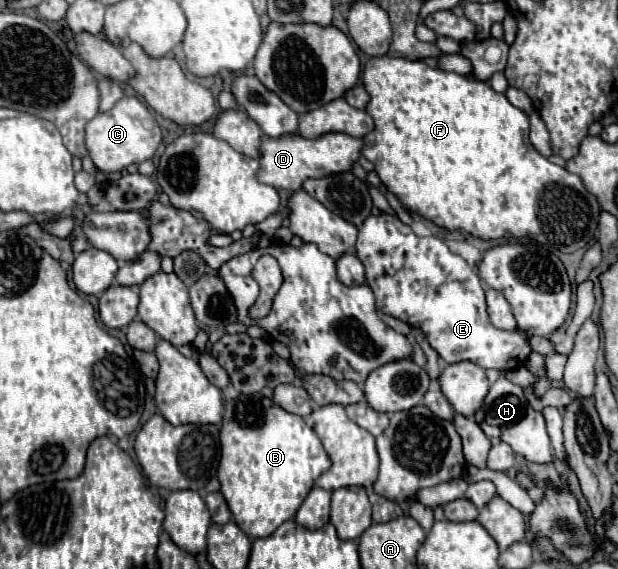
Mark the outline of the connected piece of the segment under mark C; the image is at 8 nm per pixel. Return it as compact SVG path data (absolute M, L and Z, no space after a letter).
M122 97L110 111L98 113L86 125L86 149L100 171L122 171L132 163L152 159L160 141L162 133L150 107L138 97Z

